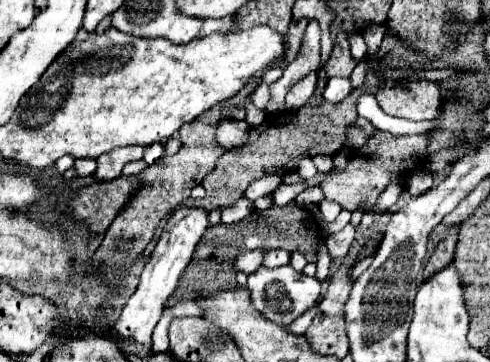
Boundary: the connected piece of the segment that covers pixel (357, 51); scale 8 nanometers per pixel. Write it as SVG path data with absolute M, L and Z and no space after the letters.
M354 34L354 36L350 36L348 40L350 40L350 50L352 50L352 56L354 56L356 60L362 60L362 58L364 58L364 54L366 54L366 50L368 50L368 46L366 46L364 38L362 38L360 34Z

